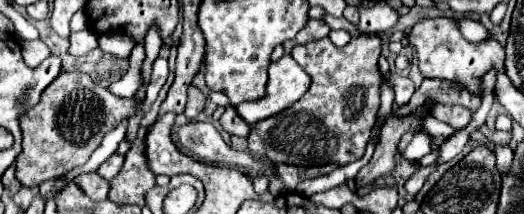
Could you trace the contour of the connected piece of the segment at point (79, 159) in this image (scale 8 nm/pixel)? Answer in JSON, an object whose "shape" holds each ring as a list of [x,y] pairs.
{"shape":[[[62,71],[62,75],[44,89],[40,101],[20,115],[22,153],[16,157],[16,179],[24,187],[36,187],[84,165],[102,137],[122,119],[134,117],[138,109],[140,103],[136,99],[112,95],[106,87],[96,85],[90,75]]]}

